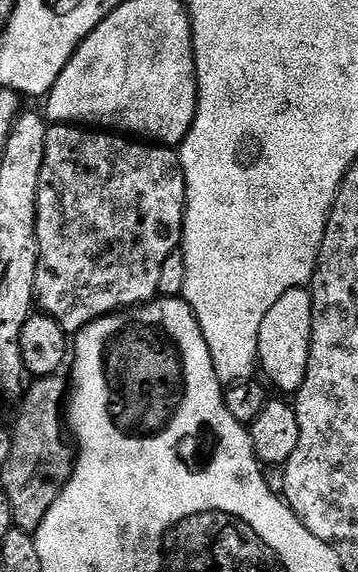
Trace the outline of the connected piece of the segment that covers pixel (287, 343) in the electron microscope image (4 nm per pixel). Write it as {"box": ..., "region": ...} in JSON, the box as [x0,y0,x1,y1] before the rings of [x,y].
{"box":[257,287,313,393],"region":[[[296,287],[283,293],[283,297],[279,297],[275,305],[271,305],[267,317],[263,317],[263,325],[259,329],[257,358],[260,370],[265,370],[264,378],[270,384],[273,382],[279,390],[296,393],[303,385],[307,377],[312,328],[313,297],[305,287]]]}

